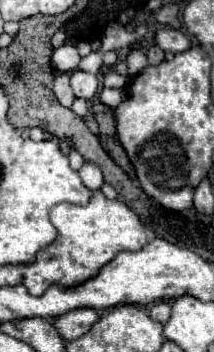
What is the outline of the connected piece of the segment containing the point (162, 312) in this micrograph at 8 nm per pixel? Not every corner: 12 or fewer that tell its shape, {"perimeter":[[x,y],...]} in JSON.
{"perimeter":[[161,301],[149,309],[149,317],[167,323],[171,315],[169,303]]}

